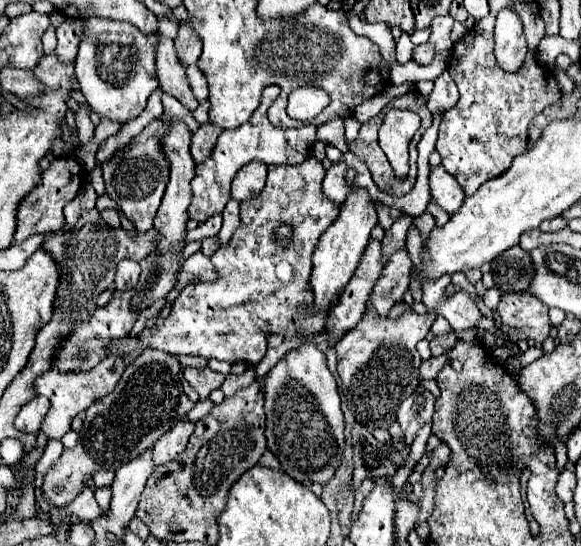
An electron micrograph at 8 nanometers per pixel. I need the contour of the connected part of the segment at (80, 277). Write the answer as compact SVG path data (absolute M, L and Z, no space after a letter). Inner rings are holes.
M96 208L80 212L78 222L72 228L72 234L62 234L62 232L52 234L44 242L44 250L54 254L58 268L62 270L62 286L58 286L58 294L56 294L56 302L54 302L54 310L56 310L56 314L52 316L56 320L54 328L52 328L52 322L50 322L50 326L44 326L44 330L42 330L44 336L48 336L48 340L58 340L62 334L70 332L74 322L82 322L82 320L90 318L90 314L94 314L94 310L96 310L98 294L102 294L114 282L116 264L124 258L140 262L140 260L148 258L152 252L160 252L158 240L160 240L160 232L154 228L148 232L134 230L130 234L124 228L108 226L100 218L100 212ZM90 288L94 288L94 296L84 296L86 290L90 290Z

